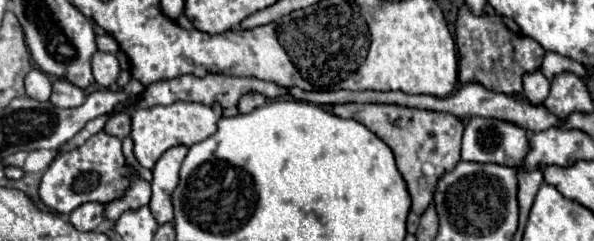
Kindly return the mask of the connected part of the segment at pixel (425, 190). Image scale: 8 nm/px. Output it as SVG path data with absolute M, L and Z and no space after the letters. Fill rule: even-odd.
M338 104L332 112L340 118L352 118L372 130L390 150L394 152L398 170L408 186L412 198L410 210L422 214L434 198L434 188L440 176L450 172L456 162L460 162L460 140L464 132L462 120L456 116L446 116L442 112L426 112L416 108L402 108L394 104ZM430 162L434 166L432 176L422 174L422 164Z

